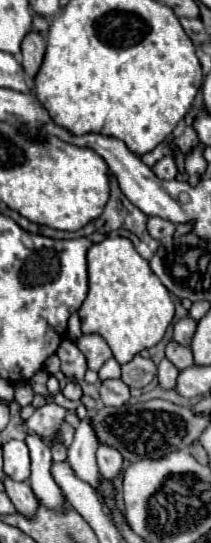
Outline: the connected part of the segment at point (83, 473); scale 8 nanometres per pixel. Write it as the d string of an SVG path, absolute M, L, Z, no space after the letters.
M84 417L74 433L74 443L68 449L68 463L72 465L74 473L92 487L98 487L98 475L100 475L96 465L96 449L98 449L98 437L94 435L90 417Z

